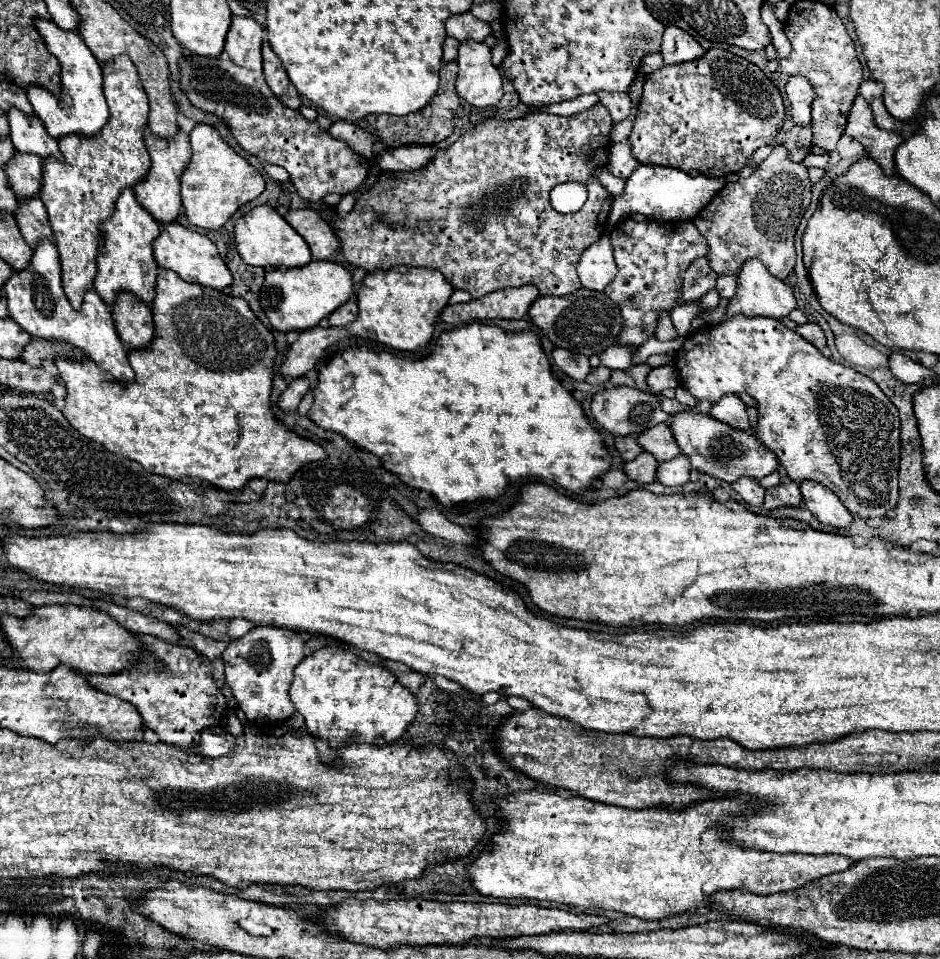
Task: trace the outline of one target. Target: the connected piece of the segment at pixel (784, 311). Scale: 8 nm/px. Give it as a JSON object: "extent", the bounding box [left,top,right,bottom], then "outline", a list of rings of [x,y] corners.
{"extent":[725,260,797,318],"outline":[[[747,260],[741,266],[741,272],[737,276],[737,294],[729,300],[727,314],[725,318],[731,318],[735,314],[745,314],[745,316],[769,316],[769,318],[785,318],[789,312],[795,308],[797,300],[793,294],[793,288],[765,270],[765,266],[759,260]]]}

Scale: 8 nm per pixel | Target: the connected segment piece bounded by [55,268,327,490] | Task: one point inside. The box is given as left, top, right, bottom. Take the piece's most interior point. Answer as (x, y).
(200, 407)

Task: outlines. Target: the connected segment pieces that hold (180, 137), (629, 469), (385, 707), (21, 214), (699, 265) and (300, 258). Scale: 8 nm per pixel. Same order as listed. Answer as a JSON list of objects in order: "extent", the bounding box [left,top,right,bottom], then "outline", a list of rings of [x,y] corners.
[{"extent":[133,132,191,224],"outline":[[[179,132],[173,138],[155,138],[153,134],[147,134],[145,146],[151,154],[151,170],[147,178],[133,188],[135,198],[159,224],[177,222],[177,216],[181,214],[181,208],[183,208],[181,206],[181,176],[183,176],[185,166],[189,166],[191,162],[189,136],[185,132]]]},{"extent":[625,452,659,484],"outline":[[[643,452],[635,460],[625,464],[625,474],[631,480],[637,480],[639,484],[649,484],[649,482],[655,482],[657,468],[659,468],[659,464],[655,462],[655,456]]]},{"extent":[289,646,419,764],"outline":[[[325,646],[307,656],[295,668],[289,696],[295,710],[303,714],[309,734],[319,738],[315,746],[327,764],[335,760],[331,750],[341,748],[347,742],[367,742],[375,746],[395,742],[407,732],[419,710],[417,698],[397,680],[393,672],[363,660],[341,646]]]},{"extent":[15,196,53,248],"outline":[[[35,196],[29,200],[19,200],[19,210],[15,212],[15,220],[19,224],[25,242],[31,248],[35,248],[43,238],[53,240],[53,230],[49,226],[49,218],[41,198]]]},{"extent":[679,258,719,304],"outline":[[[707,258],[695,260],[687,268],[687,274],[685,274],[685,280],[681,286],[681,294],[679,294],[679,304],[685,304],[689,300],[697,300],[703,294],[707,294],[715,286],[717,278],[719,278],[719,274],[715,274],[715,270],[711,270]]]},{"extent":[235,206,313,268],"outline":[[[257,206],[235,222],[235,244],[237,244],[241,258],[251,266],[297,268],[313,260],[307,242],[303,242],[303,238],[295,234],[295,230],[291,230],[285,218],[279,216],[277,210],[271,206]]]}]

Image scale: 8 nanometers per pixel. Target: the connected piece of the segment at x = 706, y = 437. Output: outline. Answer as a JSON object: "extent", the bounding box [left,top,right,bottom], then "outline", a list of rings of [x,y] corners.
{"extent":[669,410,779,484],"outline":[[[693,410],[675,414],[673,422],[669,420],[669,424],[681,452],[691,458],[693,468],[713,478],[719,478],[723,482],[733,484],[735,480],[743,476],[751,476],[759,480],[779,468],[779,460],[775,458],[775,454],[771,454],[771,450],[767,450],[759,442],[759,438],[755,438],[755,432],[751,430],[739,430],[739,428],[727,426],[725,422],[719,422],[711,416],[705,416]]]}

